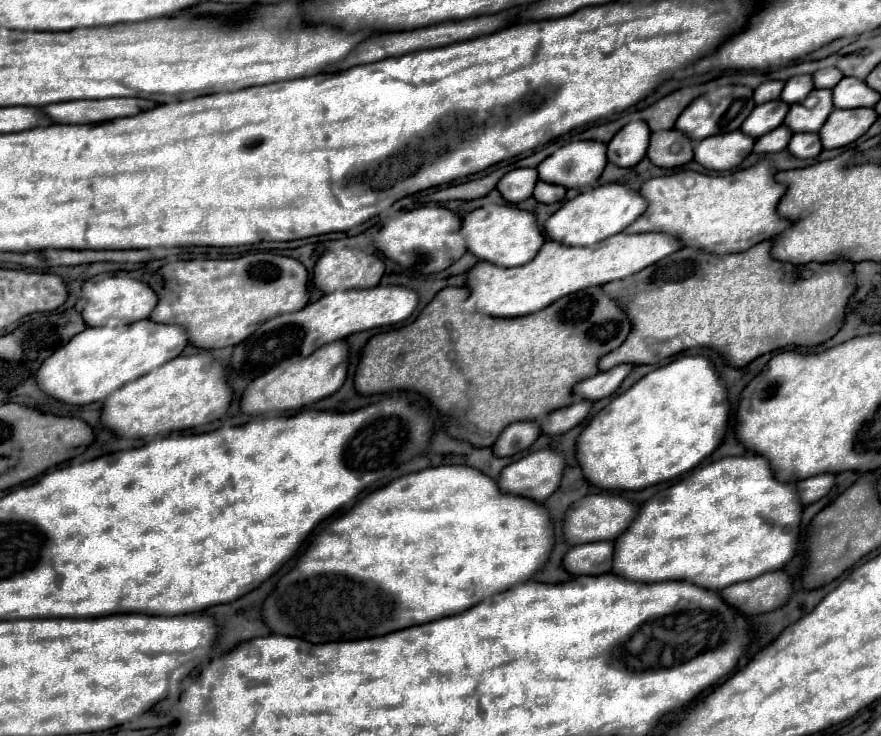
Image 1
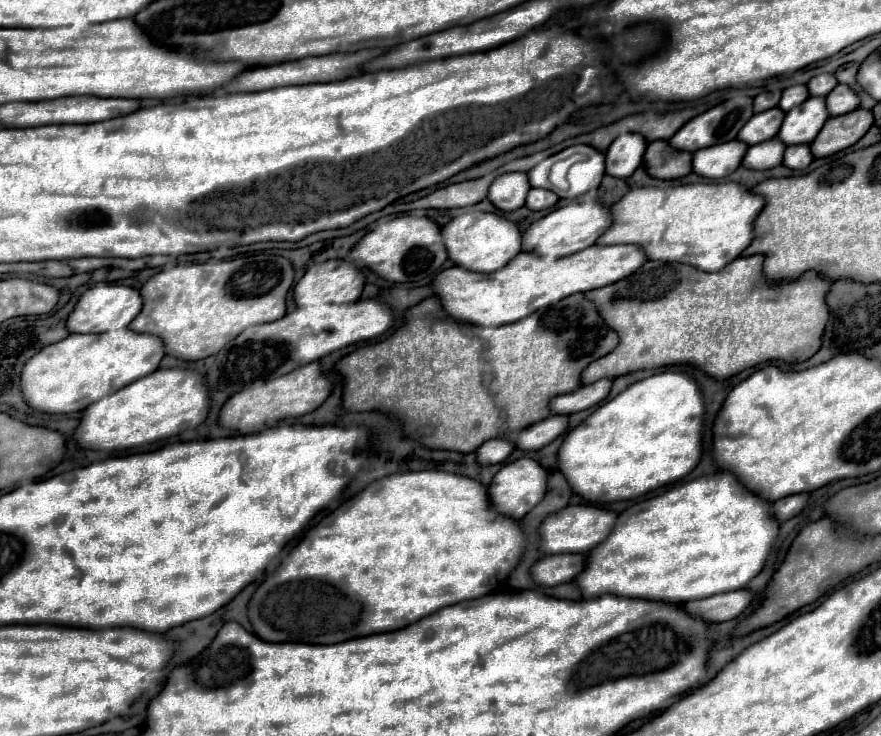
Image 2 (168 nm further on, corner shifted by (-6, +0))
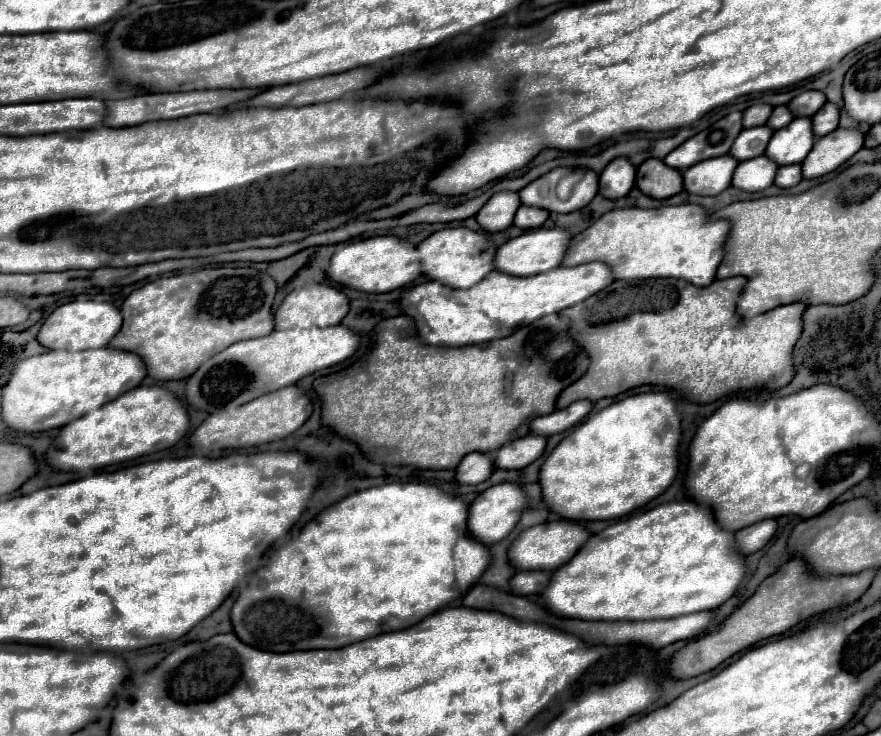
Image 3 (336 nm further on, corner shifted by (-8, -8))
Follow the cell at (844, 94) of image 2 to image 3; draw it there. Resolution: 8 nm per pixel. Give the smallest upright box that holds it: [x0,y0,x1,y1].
[812,103,838,137]

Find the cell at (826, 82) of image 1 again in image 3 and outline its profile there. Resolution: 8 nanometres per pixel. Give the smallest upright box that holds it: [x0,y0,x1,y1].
[788,91,826,117]

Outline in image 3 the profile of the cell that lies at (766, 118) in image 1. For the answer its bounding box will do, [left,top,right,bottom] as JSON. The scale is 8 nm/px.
[730,125,772,163]

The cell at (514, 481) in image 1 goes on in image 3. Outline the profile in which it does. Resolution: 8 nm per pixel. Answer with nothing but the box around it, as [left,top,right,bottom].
[468,483,526,545]

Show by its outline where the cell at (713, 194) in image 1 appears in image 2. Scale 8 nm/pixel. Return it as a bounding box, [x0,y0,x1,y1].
[598,183,764,271]

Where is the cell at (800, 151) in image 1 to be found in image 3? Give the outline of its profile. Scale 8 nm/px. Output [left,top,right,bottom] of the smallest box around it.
[774,165,802,189]

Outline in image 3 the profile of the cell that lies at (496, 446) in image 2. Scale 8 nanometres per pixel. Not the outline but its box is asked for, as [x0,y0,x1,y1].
[456,453,494,485]

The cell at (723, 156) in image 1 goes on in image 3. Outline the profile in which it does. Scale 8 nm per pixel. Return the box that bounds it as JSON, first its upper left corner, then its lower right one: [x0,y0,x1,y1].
[682,155,738,195]

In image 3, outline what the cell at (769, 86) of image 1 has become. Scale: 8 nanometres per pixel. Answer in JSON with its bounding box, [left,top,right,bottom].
[742,103,772,129]

